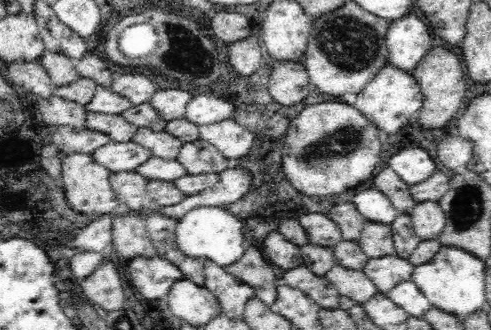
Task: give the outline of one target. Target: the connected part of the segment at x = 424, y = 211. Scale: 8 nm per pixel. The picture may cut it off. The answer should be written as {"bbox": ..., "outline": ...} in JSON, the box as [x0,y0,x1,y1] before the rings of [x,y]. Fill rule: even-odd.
{"bbox":[410,201,446,240],"outline":[[[436,201],[417,203],[410,210],[415,234],[420,240],[433,240],[446,225],[444,210]]]}

